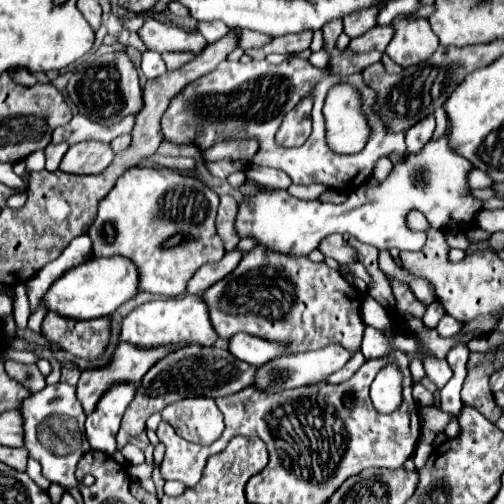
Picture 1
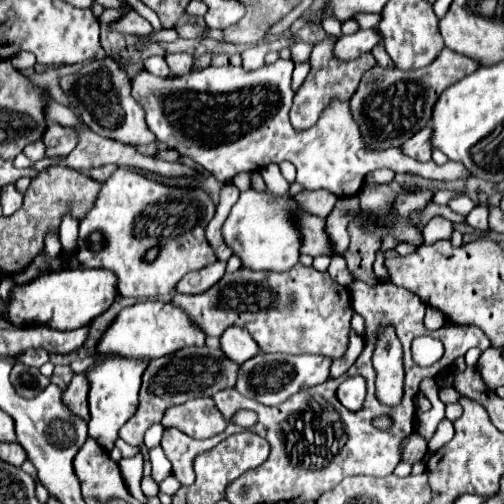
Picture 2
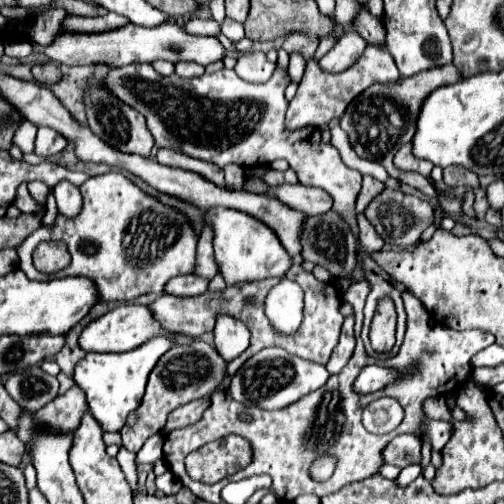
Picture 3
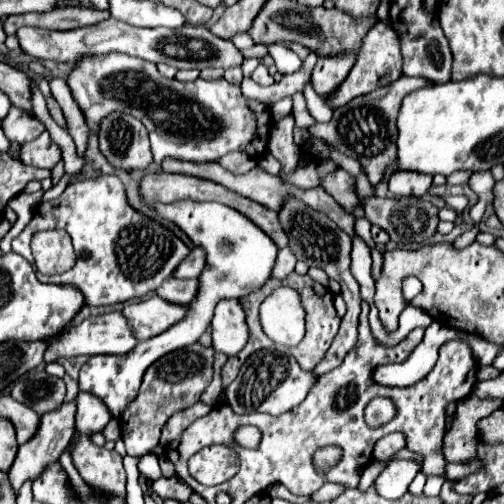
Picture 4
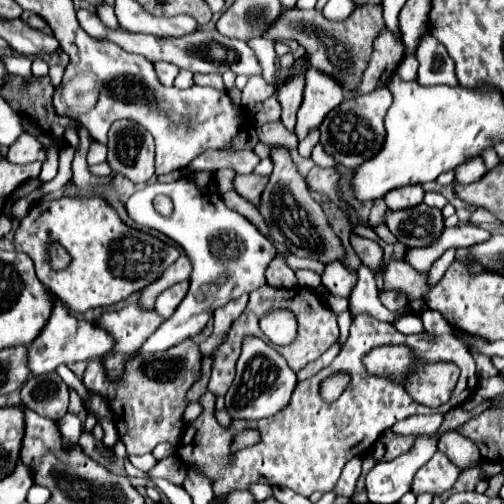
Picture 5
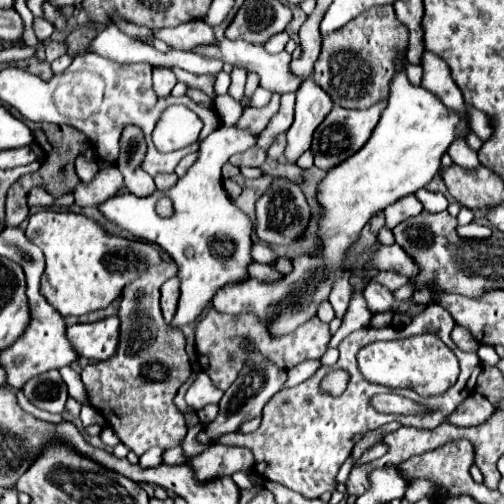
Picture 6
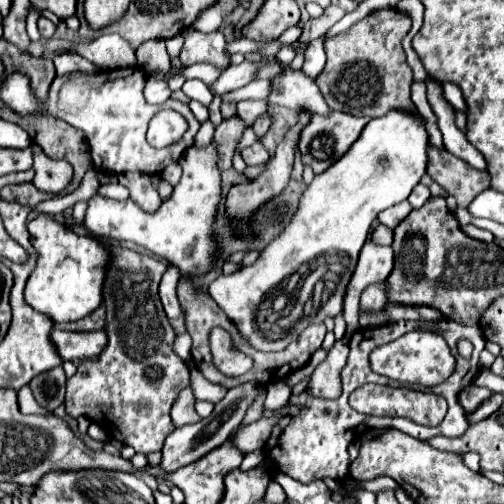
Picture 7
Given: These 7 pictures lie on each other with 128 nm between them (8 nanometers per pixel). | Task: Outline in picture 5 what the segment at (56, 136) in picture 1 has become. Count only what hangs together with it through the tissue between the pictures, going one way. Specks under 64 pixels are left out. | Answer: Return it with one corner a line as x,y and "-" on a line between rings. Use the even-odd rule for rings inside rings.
24,134
16,140
16,144
10,146
6,158
12,160
14,164
30,164
30,162
36,162
36,160
44,162
46,160
46,148
34,136

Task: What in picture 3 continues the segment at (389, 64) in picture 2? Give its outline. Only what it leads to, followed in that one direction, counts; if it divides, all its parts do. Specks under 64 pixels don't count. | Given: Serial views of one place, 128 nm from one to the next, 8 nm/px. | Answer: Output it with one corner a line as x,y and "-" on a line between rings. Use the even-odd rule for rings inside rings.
362,8
362,12
358,14
356,22
354,22
354,30
372,46
380,46
384,48
384,26
382,20
374,18
370,12
366,12
366,8

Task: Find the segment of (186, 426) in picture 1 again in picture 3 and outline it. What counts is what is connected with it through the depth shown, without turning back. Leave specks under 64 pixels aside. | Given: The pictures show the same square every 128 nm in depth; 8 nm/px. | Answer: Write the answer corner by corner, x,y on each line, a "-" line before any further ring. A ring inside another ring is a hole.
200,398
200,400
192,400
188,404
172,410
168,414
166,426
162,428
162,434
168,434
174,428
184,428
184,426
190,426
190,424
196,424
202,418
208,404
210,404
210,398

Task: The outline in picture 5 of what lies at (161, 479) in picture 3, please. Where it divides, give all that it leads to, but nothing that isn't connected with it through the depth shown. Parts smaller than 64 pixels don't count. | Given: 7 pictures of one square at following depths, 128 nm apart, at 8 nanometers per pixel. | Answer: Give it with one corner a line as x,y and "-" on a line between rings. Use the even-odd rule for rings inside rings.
144,454
144,456
132,456
130,462
140,468
140,470
150,470
152,466
156,466
156,458
152,454

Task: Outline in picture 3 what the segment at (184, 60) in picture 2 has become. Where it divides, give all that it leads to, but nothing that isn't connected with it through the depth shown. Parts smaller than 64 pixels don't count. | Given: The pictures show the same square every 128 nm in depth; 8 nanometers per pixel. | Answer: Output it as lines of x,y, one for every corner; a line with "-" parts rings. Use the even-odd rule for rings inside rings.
184,62
184,64
174,64
176,74
182,78
196,78
200,74
204,74
204,66
202,64
192,64
192,62

